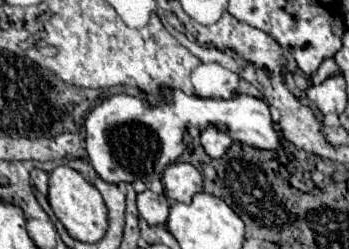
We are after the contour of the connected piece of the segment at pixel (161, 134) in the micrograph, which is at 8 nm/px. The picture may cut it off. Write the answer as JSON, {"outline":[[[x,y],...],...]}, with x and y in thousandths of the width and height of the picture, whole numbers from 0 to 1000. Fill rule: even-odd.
{"outline":[[[479,361],[473,402],[461,402],[450,426],[364,378],[335,378],[295,402],[272,442],[255,450],[244,482],[249,627],[272,691],[301,731],[427,731],[438,715],[461,715],[467,683],[519,627],[530,602],[524,522],[542,506],[570,506],[576,522],[616,506],[645,522],[668,562],[754,602],[788,602],[805,578],[799,522],[777,482],[759,402],[708,378],[685,378],[662,402],[610,402],[536,386],[519,361]]]}

